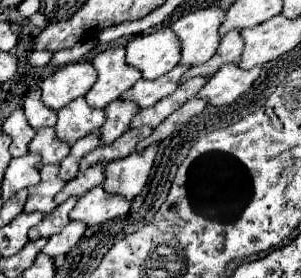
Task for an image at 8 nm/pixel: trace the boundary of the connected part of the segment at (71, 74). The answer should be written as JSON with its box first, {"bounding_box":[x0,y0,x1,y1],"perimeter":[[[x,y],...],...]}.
{"bounding_box":[42,60,96,112],"perimeter":[[[82,60],[66,64],[42,82],[42,102],[58,112],[74,98],[84,96],[94,86],[94,82],[96,70],[92,62]]]}

